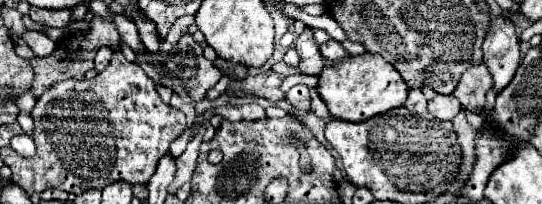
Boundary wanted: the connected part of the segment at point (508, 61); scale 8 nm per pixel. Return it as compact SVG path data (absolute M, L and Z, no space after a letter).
M491 17L491 27L483 43L483 63L493 77L493 91L501 93L521 63L515 25L505 17Z

